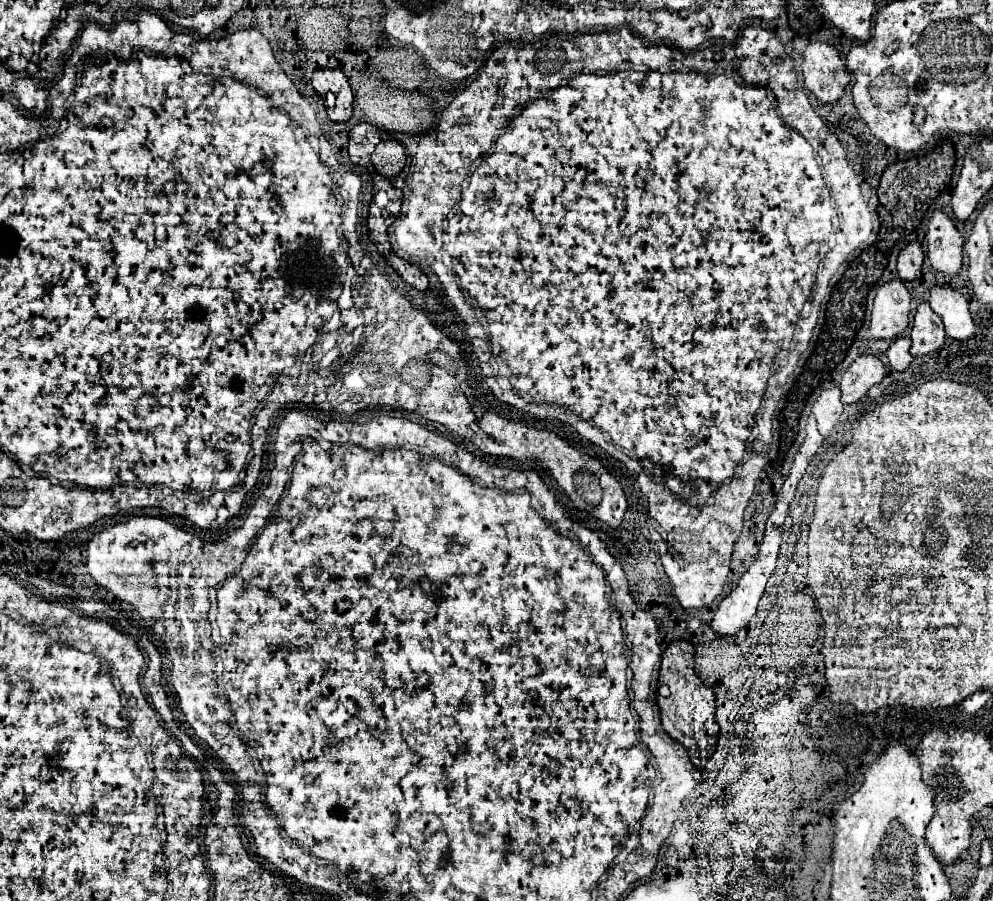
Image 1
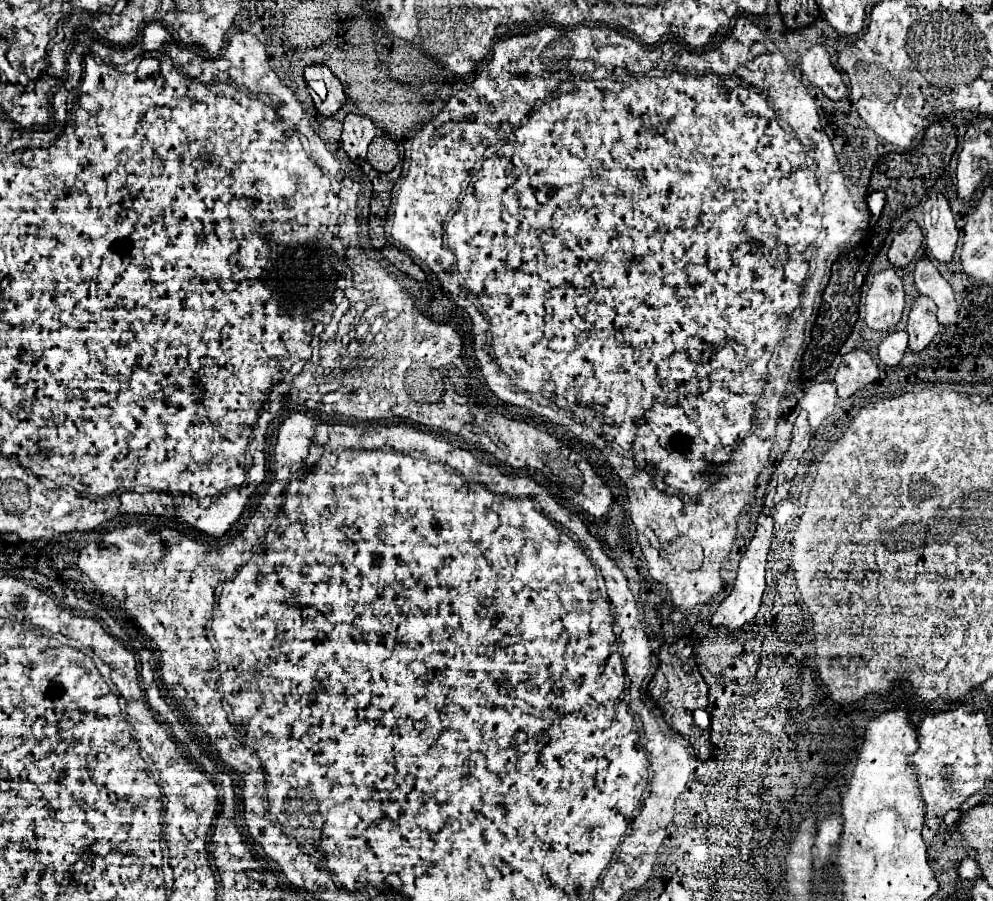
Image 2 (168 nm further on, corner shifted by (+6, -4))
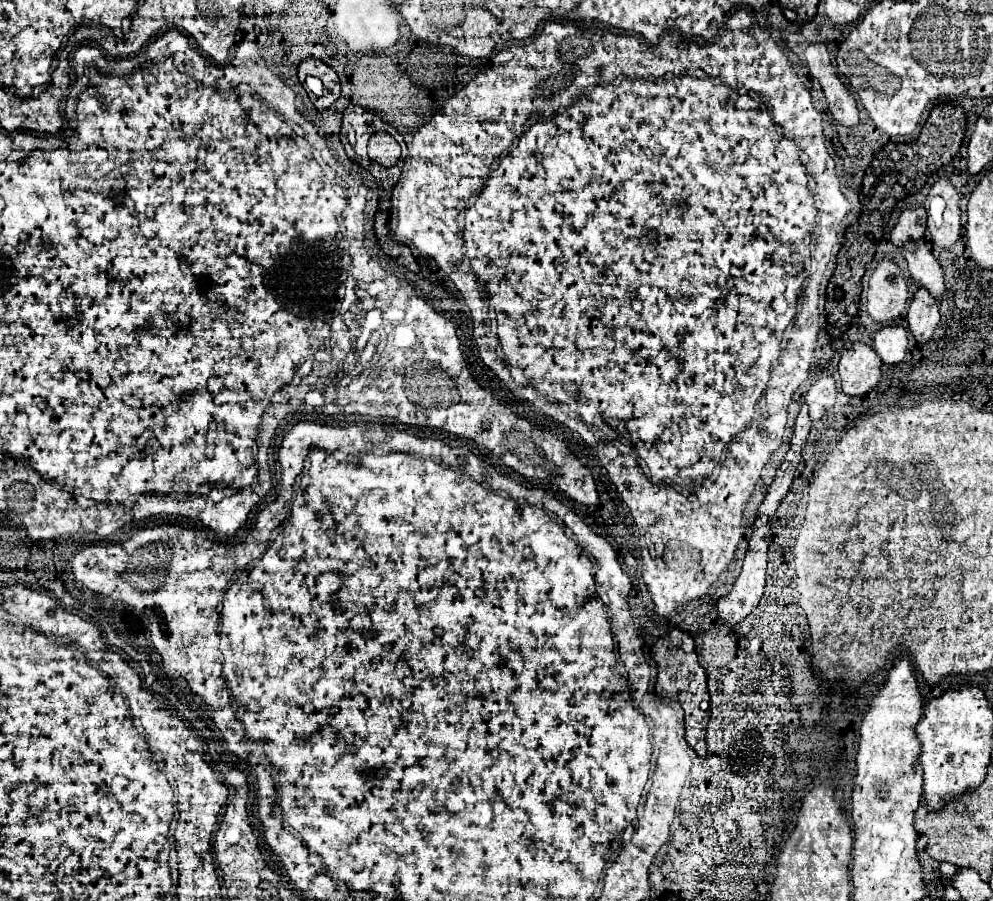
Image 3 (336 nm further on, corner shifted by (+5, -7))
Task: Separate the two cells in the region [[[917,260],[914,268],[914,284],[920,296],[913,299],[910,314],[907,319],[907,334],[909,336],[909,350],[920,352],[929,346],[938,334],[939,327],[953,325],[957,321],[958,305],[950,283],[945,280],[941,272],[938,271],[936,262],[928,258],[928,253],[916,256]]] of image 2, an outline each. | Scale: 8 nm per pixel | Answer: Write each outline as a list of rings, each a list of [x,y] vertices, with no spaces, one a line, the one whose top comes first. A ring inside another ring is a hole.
[[[928,253],[916,256],[914,284],[920,295],[929,296],[936,304],[936,316],[941,327],[953,325],[957,321],[958,305],[950,283],[938,271],[936,262],[928,258]]]
[[[920,295],[913,299],[907,319],[909,350],[920,352],[929,346],[938,334],[939,323],[936,316],[937,307],[929,296]]]

